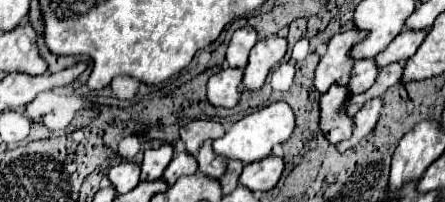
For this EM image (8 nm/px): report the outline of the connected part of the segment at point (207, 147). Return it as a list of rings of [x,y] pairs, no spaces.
[[[208,139],[200,151],[198,151],[198,171],[204,175],[214,175],[216,179],[222,177],[222,173],[226,171],[226,159],[218,157],[216,151],[212,149],[212,141]]]

